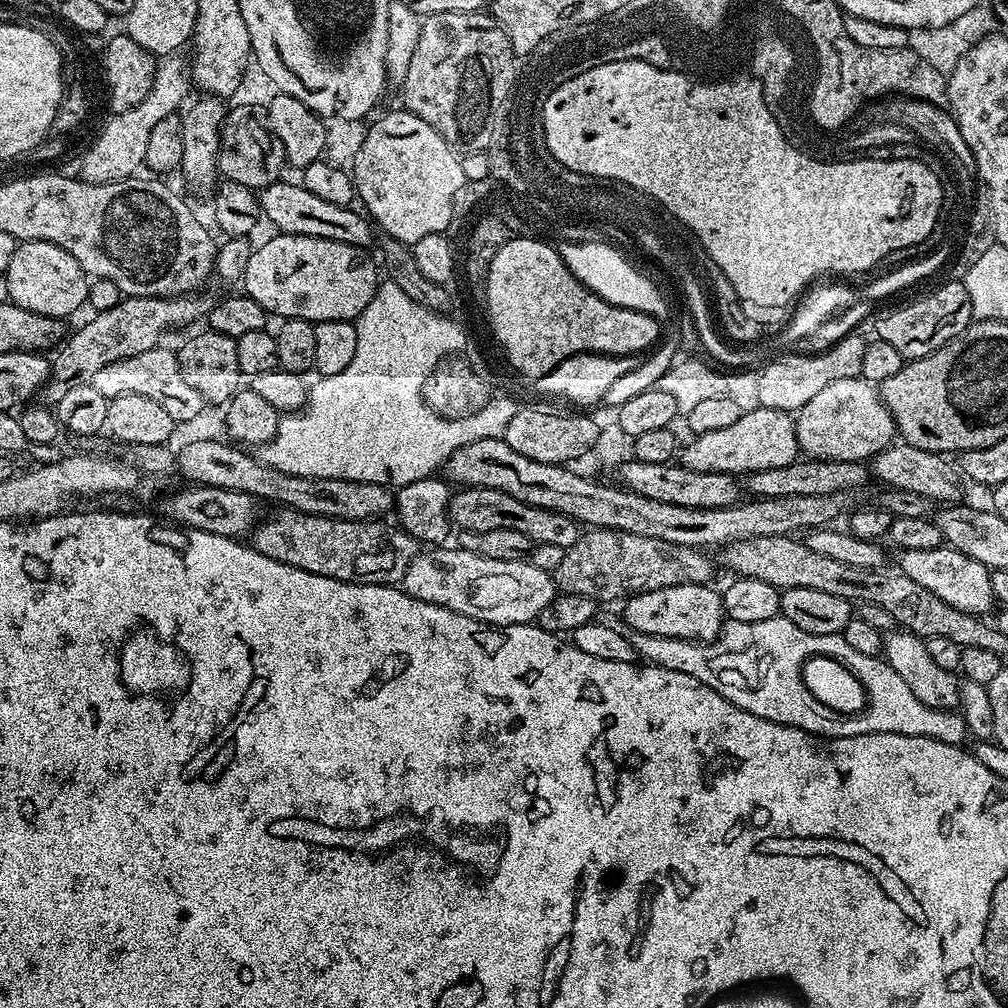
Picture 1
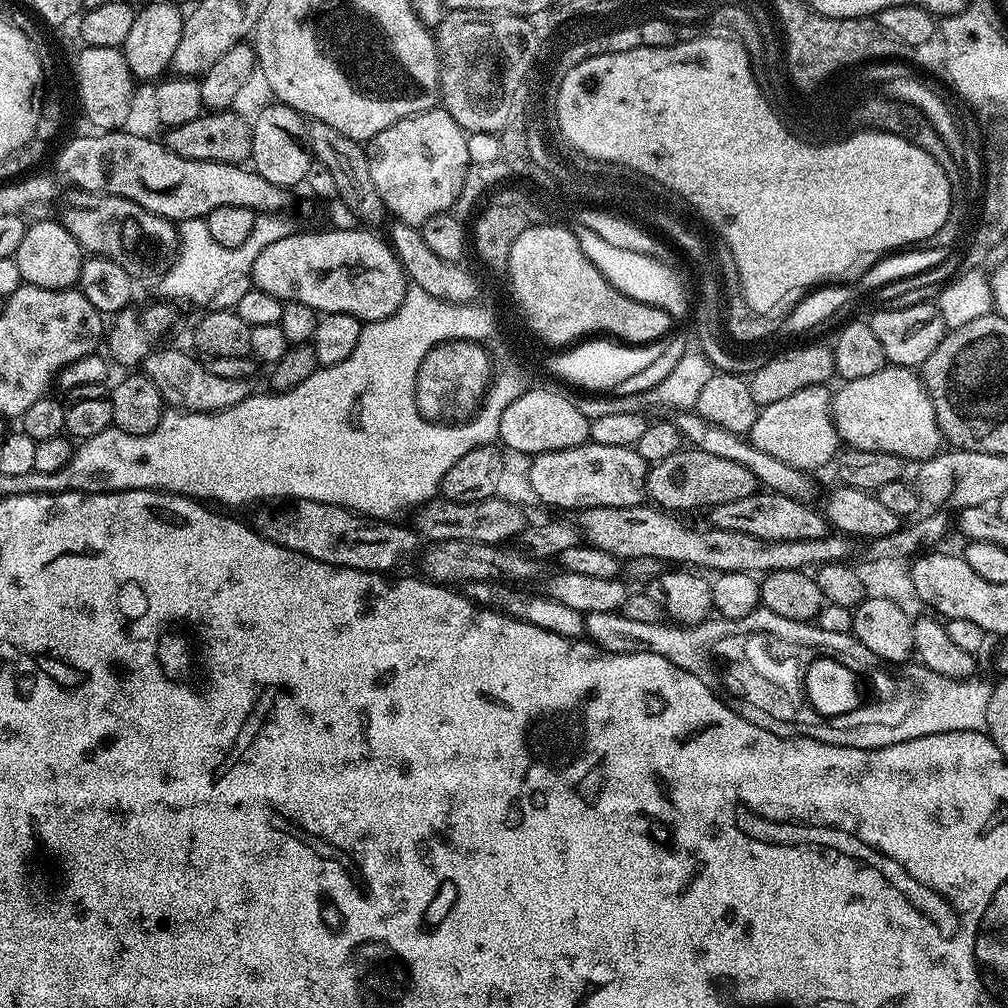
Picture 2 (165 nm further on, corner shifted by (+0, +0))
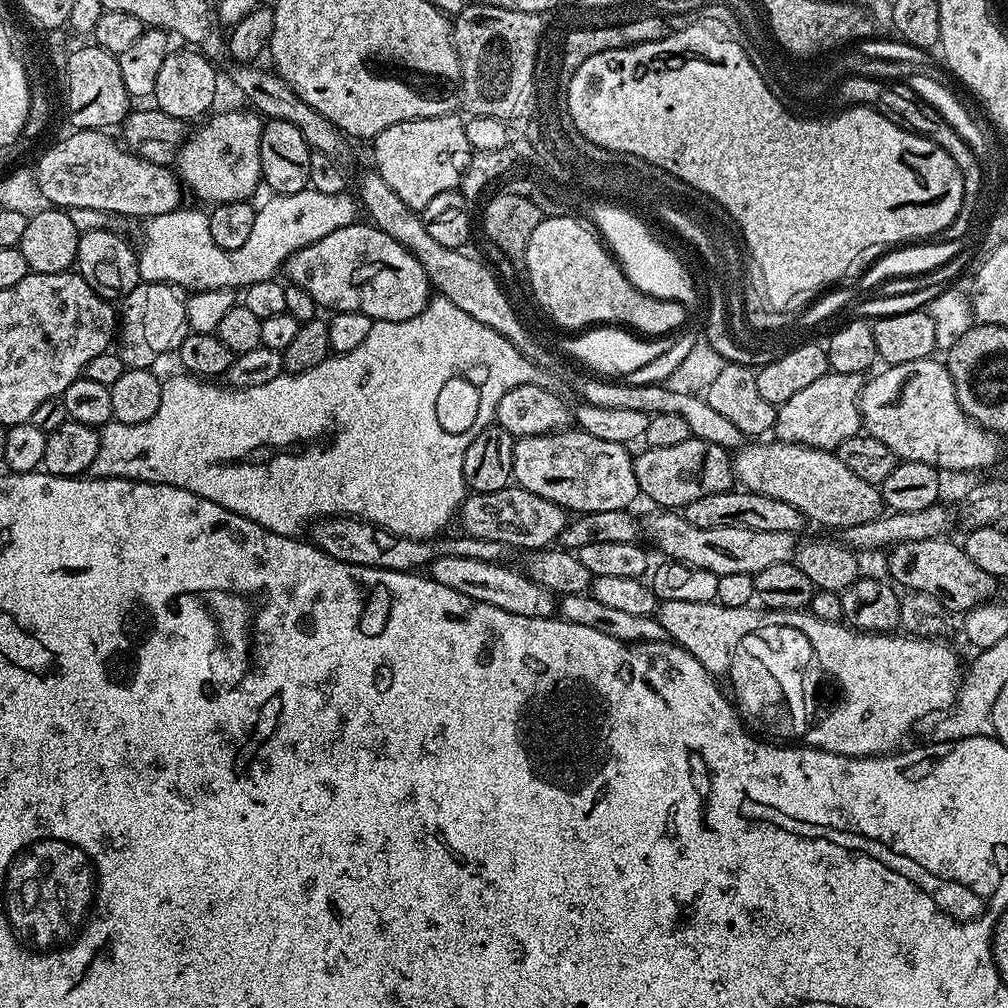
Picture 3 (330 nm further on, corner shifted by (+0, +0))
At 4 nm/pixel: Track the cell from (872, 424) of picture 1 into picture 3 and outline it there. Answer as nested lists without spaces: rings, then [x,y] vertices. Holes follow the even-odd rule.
[[[929,358],[902,362],[883,370],[860,392],[860,418],[863,431],[890,446],[901,461],[926,462],[947,473],[988,468],[999,458],[1001,437],[985,432],[965,414],[941,361],[939,364],[936,358]]]

